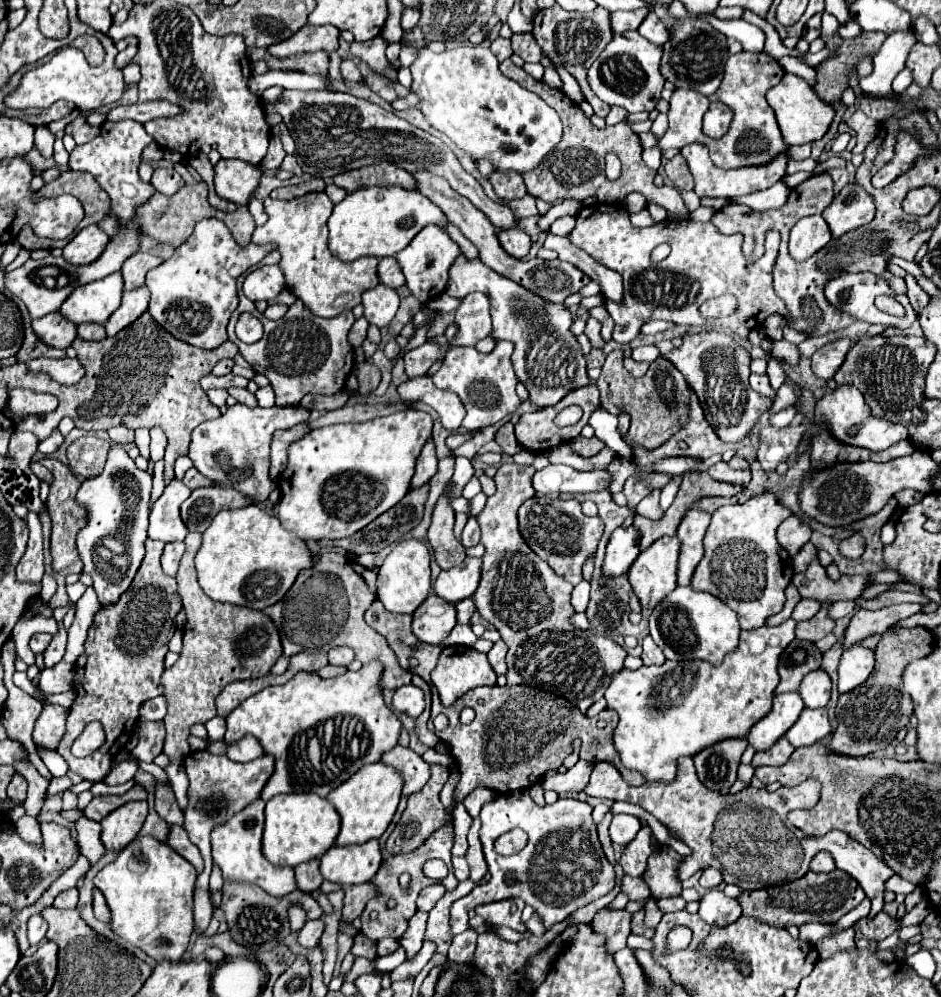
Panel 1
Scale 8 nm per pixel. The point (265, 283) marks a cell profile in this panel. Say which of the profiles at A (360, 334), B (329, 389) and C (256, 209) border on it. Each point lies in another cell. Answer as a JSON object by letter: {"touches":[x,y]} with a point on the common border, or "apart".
{"A":"apart","B":{"touches":[246,277]},"C":"apart"}

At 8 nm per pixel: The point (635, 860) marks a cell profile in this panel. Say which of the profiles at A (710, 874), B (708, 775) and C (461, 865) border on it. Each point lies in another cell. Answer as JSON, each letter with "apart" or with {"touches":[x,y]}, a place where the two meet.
{"A":"apart","B":"apart","C":"apart"}

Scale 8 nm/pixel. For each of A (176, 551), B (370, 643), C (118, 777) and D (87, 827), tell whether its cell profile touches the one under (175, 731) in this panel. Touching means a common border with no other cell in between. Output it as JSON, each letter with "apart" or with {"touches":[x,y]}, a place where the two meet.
{"A":{"touches":[180,558]},"B":{"touches":[276,629]},"C":"apart","D":"apart"}

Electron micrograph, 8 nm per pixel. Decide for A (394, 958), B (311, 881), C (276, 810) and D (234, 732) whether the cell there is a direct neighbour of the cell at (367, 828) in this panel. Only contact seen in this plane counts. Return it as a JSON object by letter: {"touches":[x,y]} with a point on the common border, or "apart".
{"A":"apart","B":"apart","C":{"touches":[338,815]},"D":{"touches":[356,771]}}

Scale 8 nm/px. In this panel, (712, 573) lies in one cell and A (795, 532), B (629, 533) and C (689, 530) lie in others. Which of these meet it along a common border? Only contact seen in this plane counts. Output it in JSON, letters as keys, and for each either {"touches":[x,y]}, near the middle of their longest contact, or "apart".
{"A":{"touches":[776,538]},"B":"apart","C":{"touches":[703,549]}}

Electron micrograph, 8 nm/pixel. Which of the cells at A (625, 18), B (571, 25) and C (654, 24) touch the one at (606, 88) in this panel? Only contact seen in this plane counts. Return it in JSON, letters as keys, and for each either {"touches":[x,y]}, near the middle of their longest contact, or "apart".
{"A":{"touches":[624,31]},"B":{"touches":[597,57]},"C":{"touches":[647,39]}}

